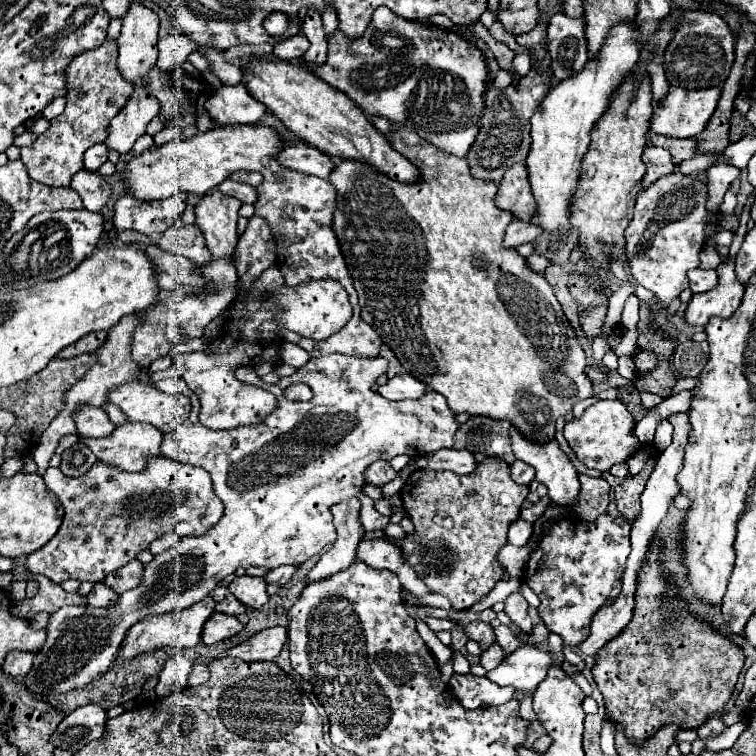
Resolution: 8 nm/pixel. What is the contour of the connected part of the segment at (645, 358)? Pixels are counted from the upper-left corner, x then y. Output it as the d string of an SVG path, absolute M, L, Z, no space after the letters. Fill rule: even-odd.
M636 351L636 355L634 355L636 371L650 371L650 367L654 367L654 363L656 363L654 353L650 353L650 351Z

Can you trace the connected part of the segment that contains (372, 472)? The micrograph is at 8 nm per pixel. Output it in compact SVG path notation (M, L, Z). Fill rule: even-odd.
M382 459L378 463L372 463L370 469L366 469L366 481L372 483L372 485L378 485L378 487L382 487L388 481L392 481L396 475L398 473L390 467L390 463L382 461Z

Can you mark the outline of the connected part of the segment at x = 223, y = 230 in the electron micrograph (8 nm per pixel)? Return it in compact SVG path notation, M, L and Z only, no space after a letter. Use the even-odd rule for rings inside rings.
M216 189L196 205L196 225L204 233L212 261L236 259L238 245L236 221L240 207L242 207L240 199L222 195Z

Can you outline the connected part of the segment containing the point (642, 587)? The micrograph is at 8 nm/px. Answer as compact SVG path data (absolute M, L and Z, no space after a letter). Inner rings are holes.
M652 541L654 553L648 555L646 563L642 565L642 571L638 575L638 587L636 587L636 607L632 621L622 629L620 635L610 639L606 647L598 651L596 665L592 667L594 681L604 695L606 703L606 719L612 721L618 729L624 731L626 739L632 743L644 743L650 739L660 727L668 723L678 723L684 729L698 729L702 723L706 723L714 713L722 711L728 699L732 697L734 685L738 681L738 675L744 665L744 653L734 643L730 643L726 637L720 637L708 623L702 623L694 619L694 615L688 613L686 605L678 599L678 587L676 581L686 581L682 567L678 561L674 563L674 583L666 585L662 579L662 569L656 563L656 547L658 541Z

